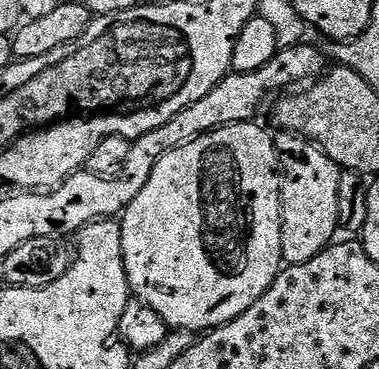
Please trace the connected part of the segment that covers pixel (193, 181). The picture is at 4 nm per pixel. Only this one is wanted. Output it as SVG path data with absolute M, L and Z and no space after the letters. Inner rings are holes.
M248 121L234 123L228 127L219 127L191 143L173 149L173 153L165 153L165 157L161 157L161 161L157 161L157 169L153 169L153 173L149 173L149 182L145 185L145 189L141 189L141 193L137 193L137 197L133 197L133 201L121 216L119 223L121 253L132 296L145 301L145 305L149 305L149 309L153 309L153 313L157 313L157 317L161 317L161 321L165 321L168 328L176 331L206 333L217 327L225 326L229 321L241 317L241 313L245 313L245 309L252 307L271 288L273 281L285 266L281 249L283 206L279 192L280 154L275 148L272 132L267 132L265 128L258 127L257 124L258 122Z

